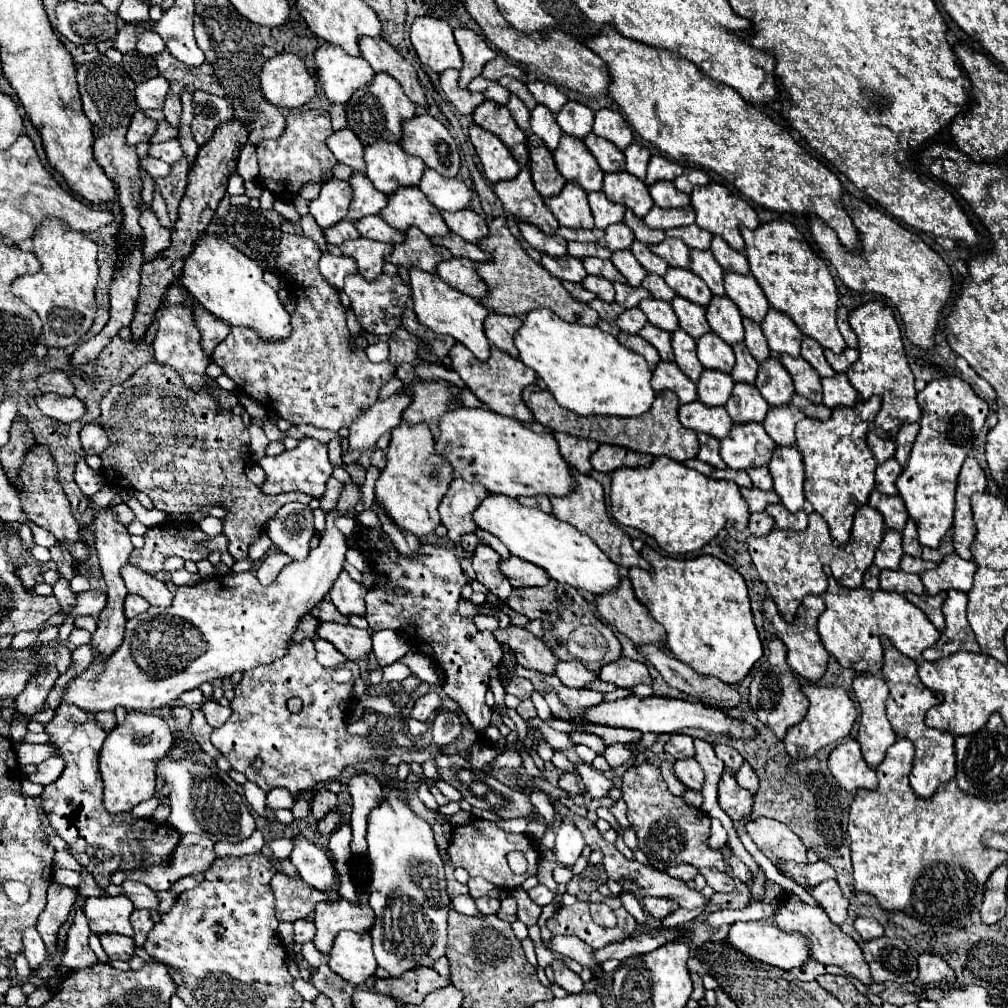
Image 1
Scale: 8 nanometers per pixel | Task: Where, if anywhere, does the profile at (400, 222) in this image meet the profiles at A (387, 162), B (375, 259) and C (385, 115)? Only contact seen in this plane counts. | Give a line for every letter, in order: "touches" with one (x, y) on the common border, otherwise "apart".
A: touches (402, 187)
B: apart
C: apart

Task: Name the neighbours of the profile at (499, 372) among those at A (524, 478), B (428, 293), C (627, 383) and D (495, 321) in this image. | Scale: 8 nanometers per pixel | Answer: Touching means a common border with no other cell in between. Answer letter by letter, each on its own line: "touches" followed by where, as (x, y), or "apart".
A: touches (503, 414)
B: touches (473, 353)
C: touches (528, 366)
D: touches (504, 352)

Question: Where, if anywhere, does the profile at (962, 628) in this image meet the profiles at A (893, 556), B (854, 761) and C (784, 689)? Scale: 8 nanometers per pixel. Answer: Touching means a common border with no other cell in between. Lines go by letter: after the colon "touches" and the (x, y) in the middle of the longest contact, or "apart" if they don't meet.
A: apart
B: apart
C: apart

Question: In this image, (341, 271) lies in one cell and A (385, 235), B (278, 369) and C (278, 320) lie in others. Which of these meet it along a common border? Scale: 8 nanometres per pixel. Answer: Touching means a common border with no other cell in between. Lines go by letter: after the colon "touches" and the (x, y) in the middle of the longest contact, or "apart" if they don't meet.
A: apart
B: touches (322, 276)
C: apart

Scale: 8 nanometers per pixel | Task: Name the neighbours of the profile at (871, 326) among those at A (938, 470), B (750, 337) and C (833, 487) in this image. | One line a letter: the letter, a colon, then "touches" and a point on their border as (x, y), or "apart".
A: touches (919, 406)
B: apart
C: touches (878, 410)

